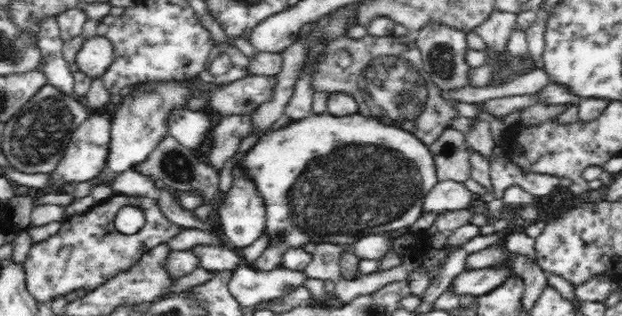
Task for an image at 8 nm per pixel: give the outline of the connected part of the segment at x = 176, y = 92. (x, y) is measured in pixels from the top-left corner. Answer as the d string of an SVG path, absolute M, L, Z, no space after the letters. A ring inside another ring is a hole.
M182 82L171 83L151 83L142 84L133 91L133 94L125 97L120 102L120 108L117 109L111 120L110 141L108 141L108 155L106 156L105 167L98 171L98 175L90 179L90 189L88 195L92 197L95 204L100 205L107 199L96 199L96 187L106 189L106 193L110 191L114 195L114 181L124 171L134 169L145 163L149 156L153 153L156 145L164 139L164 135L168 135L163 124L165 113L172 106L186 105L186 97L190 95L190 91L185 89Z

